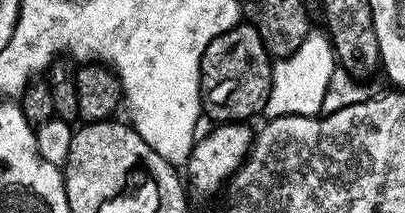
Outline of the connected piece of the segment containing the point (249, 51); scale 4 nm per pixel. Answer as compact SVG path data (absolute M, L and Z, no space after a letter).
M239 23L216 35L216 39L208 43L200 63L203 114L210 116L214 123L246 123L257 113L265 114L276 80L275 74L270 74L270 64L270 53L254 25Z

